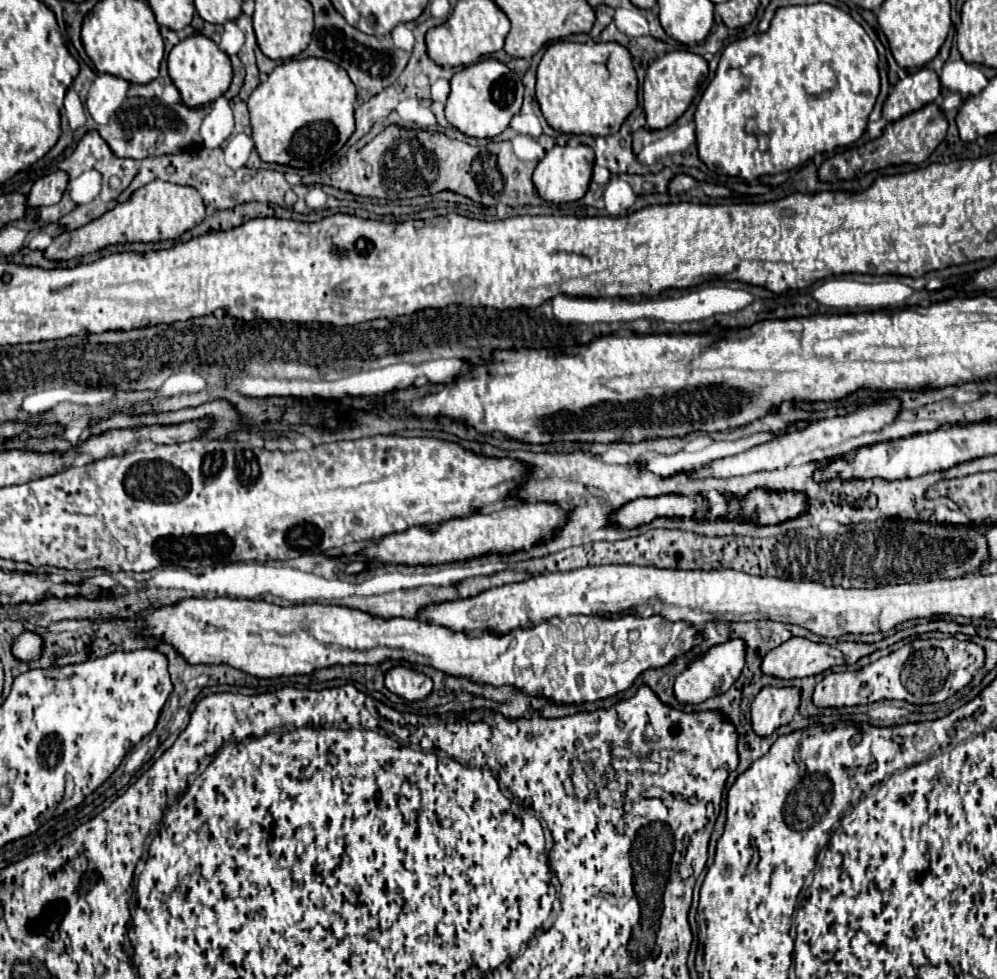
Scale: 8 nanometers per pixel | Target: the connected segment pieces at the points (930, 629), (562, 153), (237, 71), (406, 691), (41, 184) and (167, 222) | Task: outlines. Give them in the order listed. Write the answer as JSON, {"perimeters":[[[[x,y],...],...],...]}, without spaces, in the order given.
{"perimeters":[[[[929,621],[929,623],[923,623],[923,625],[915,625],[911,629],[903,629],[903,631],[897,631],[895,635],[879,641],[879,643],[873,643],[873,645],[865,645],[865,643],[835,643],[835,645],[823,645],[823,643],[813,643],[809,639],[803,639],[803,637],[793,637],[789,641],[785,641],[783,645],[775,647],[773,651],[769,651],[765,655],[765,663],[761,663],[761,671],[763,675],[773,675],[773,677],[779,677],[779,679],[801,679],[801,677],[811,677],[811,675],[819,675],[831,667],[837,667],[837,665],[853,665],[857,663],[861,657],[877,651],[877,649],[887,649],[911,635],[921,635],[921,633],[935,633],[935,631],[941,631],[941,633],[949,633],[949,635],[955,635],[955,633],[963,633],[963,635],[981,635],[981,631],[973,625],[955,625],[953,621]]],[[[555,145],[553,149],[549,149],[533,173],[533,183],[541,199],[549,203],[569,203],[569,201],[581,199],[591,181],[593,161],[595,161],[595,155],[589,145],[577,145],[577,147]]],[[[233,55],[231,61],[233,61],[233,83],[231,83],[231,87],[227,89],[227,93],[225,93],[227,99],[233,99],[233,97],[239,93],[239,89],[243,87],[243,81],[245,81],[245,69],[243,69],[241,59],[239,59],[237,55]]],[[[407,667],[391,669],[385,677],[385,685],[391,693],[395,693],[407,701],[421,701],[421,699],[429,697],[431,689],[433,689],[433,681],[427,675],[407,669]]],[[[55,171],[51,175],[41,177],[39,181],[33,183],[29,197],[27,197],[27,207],[43,207],[43,205],[55,205],[63,191],[67,187],[67,173]]],[[[155,179],[147,183],[145,187],[133,191],[133,195],[125,203],[119,203],[117,207],[101,215],[99,219],[75,231],[67,231],[55,237],[53,243],[45,249],[45,255],[49,259],[73,259],[85,253],[99,251],[113,243],[125,243],[125,241],[127,243],[133,243],[133,241],[151,243],[151,241],[177,239],[181,233],[201,223],[203,217],[205,217],[205,205],[195,189]]]]}

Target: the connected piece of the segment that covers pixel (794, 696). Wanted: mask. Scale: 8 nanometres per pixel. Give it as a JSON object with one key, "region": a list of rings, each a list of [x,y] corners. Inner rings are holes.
{"region":[[[765,687],[751,703],[751,727],[755,735],[769,737],[777,727],[787,725],[799,707],[799,691],[795,687]]]}

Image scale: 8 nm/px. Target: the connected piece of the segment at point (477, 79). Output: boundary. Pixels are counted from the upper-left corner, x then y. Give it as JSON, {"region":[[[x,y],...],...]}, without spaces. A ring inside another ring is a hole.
{"region":[[[483,59],[473,63],[451,79],[451,93],[445,103],[447,121],[463,135],[487,139],[503,133],[515,113],[519,113],[523,101],[523,83],[515,71],[497,59]]]}

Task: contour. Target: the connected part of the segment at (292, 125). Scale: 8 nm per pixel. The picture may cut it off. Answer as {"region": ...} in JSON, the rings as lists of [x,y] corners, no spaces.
{"region":[[[317,57],[289,59],[279,67],[275,67],[273,73],[267,77],[267,81],[259,83],[259,87],[249,97],[255,149],[259,157],[267,163],[279,163],[295,169],[321,165],[325,159],[333,157],[355,131],[353,111],[355,111],[355,85],[351,83],[343,67]]]}

